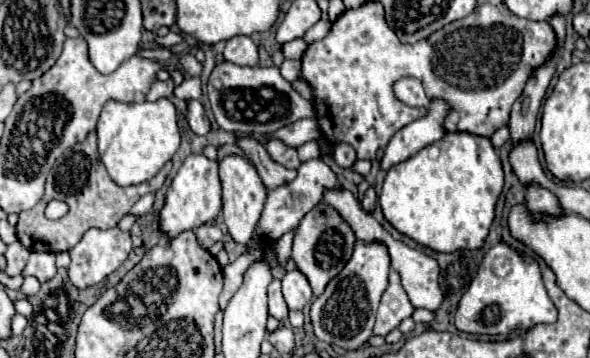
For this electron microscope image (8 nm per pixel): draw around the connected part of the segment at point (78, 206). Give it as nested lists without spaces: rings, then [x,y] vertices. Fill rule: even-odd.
[[[92,130],[92,132],[88,132],[84,142],[74,144],[56,160],[54,168],[48,174],[44,198],[34,208],[20,212],[20,220],[16,224],[18,236],[22,240],[22,232],[26,232],[38,246],[44,246],[44,250],[50,250],[50,252],[70,250],[80,240],[80,236],[84,236],[84,232],[88,228],[114,228],[114,226],[118,226],[118,222],[130,212],[130,208],[144,194],[158,192],[162,188],[170,170],[172,170],[172,162],[168,162],[152,180],[138,184],[138,188],[118,186],[108,176],[104,164],[100,164],[100,154],[96,148],[96,130]],[[50,198],[66,200],[70,206],[70,212],[60,220],[48,220],[44,216],[44,208],[46,208],[46,202]]]

